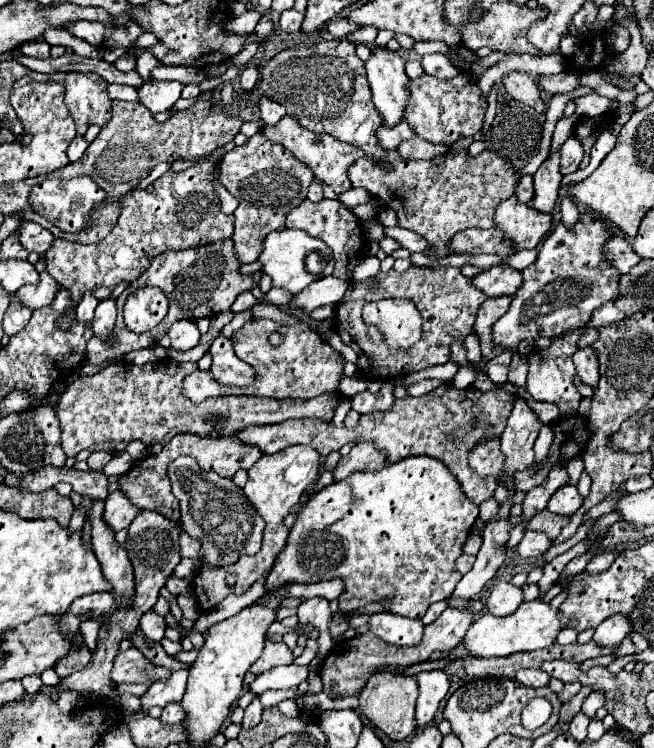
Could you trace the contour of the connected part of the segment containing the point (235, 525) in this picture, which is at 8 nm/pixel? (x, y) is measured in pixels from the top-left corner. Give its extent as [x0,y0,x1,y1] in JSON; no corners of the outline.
[168,456,266,566]

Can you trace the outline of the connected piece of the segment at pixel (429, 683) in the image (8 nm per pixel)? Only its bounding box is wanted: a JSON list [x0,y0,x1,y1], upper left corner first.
[416,670,450,728]

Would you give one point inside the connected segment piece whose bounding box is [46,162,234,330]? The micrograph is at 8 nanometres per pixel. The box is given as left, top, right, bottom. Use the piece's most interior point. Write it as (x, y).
(183, 212)

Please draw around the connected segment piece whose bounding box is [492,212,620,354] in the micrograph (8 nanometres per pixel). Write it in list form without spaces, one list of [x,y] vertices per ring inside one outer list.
[[[590,212],[580,214],[574,228],[558,224],[542,244],[536,262],[522,270],[524,282],[514,294],[510,310],[492,326],[494,350],[504,348],[514,354],[522,340],[560,336],[586,324],[598,306],[614,300],[614,296],[618,296],[620,272],[604,264],[602,244],[606,238],[610,238],[610,232]]]

